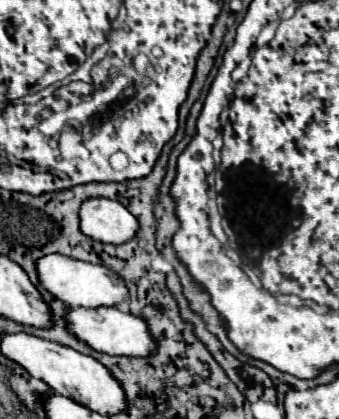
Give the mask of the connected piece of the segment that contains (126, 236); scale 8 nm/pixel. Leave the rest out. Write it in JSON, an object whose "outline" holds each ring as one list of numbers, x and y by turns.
{"outline":[[87,199,81,211,81,231,103,243,121,245,137,235,139,221,119,201,113,199]]}

